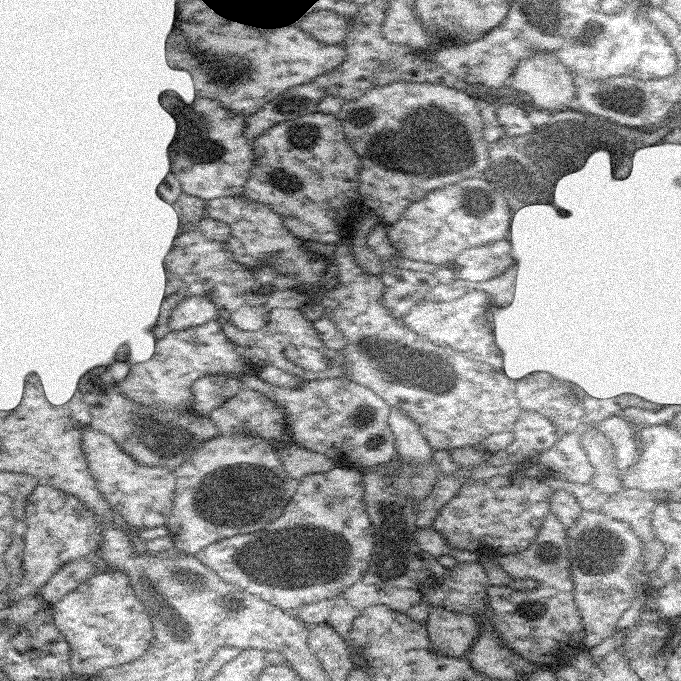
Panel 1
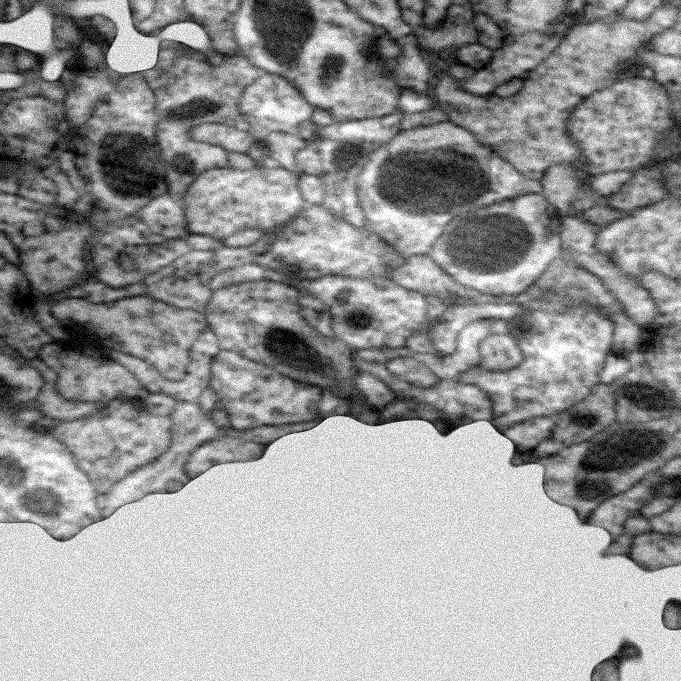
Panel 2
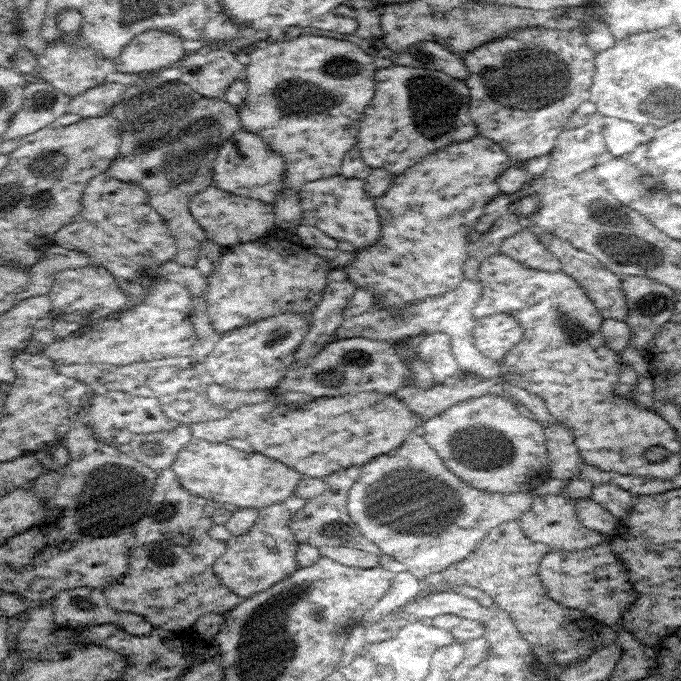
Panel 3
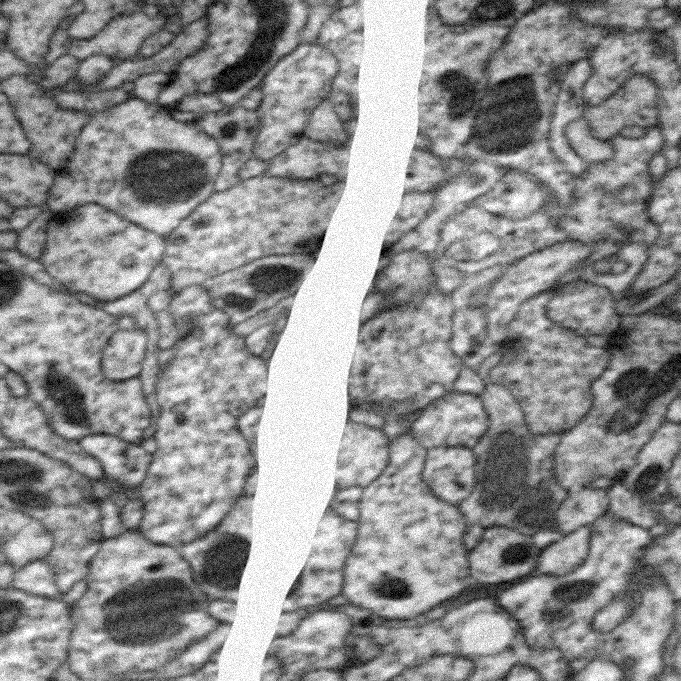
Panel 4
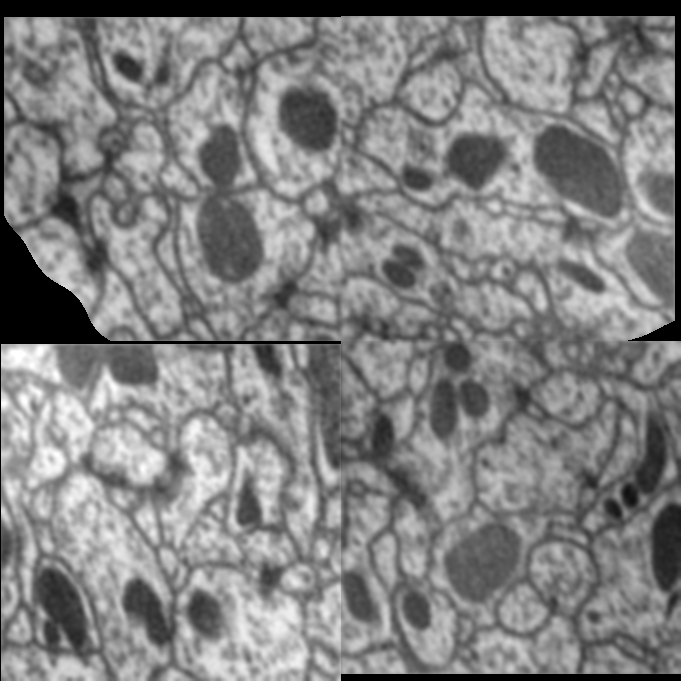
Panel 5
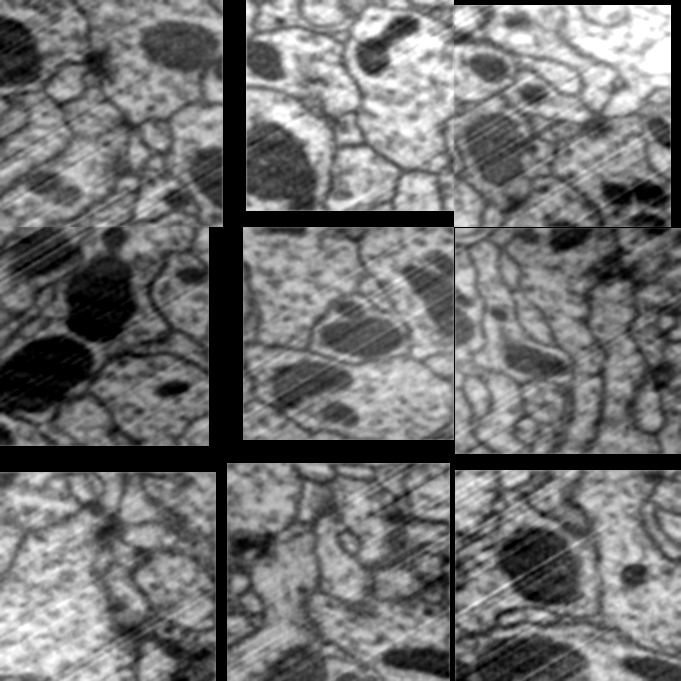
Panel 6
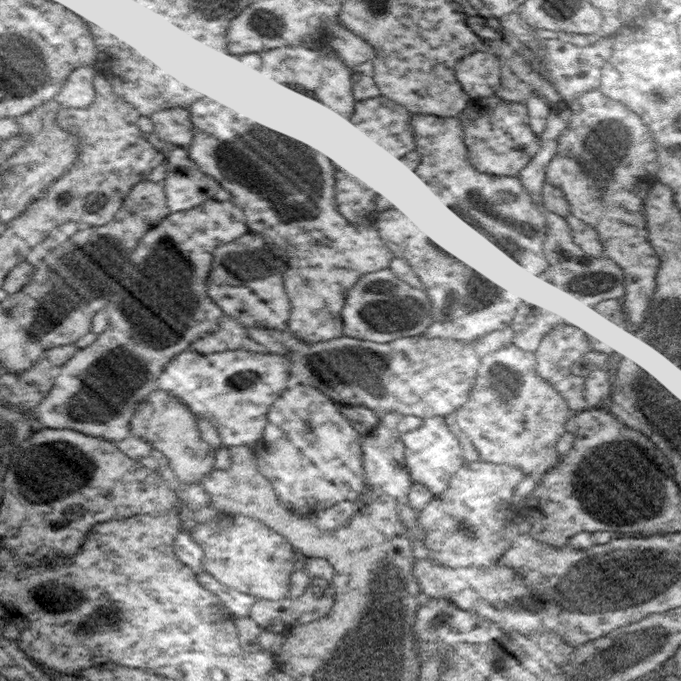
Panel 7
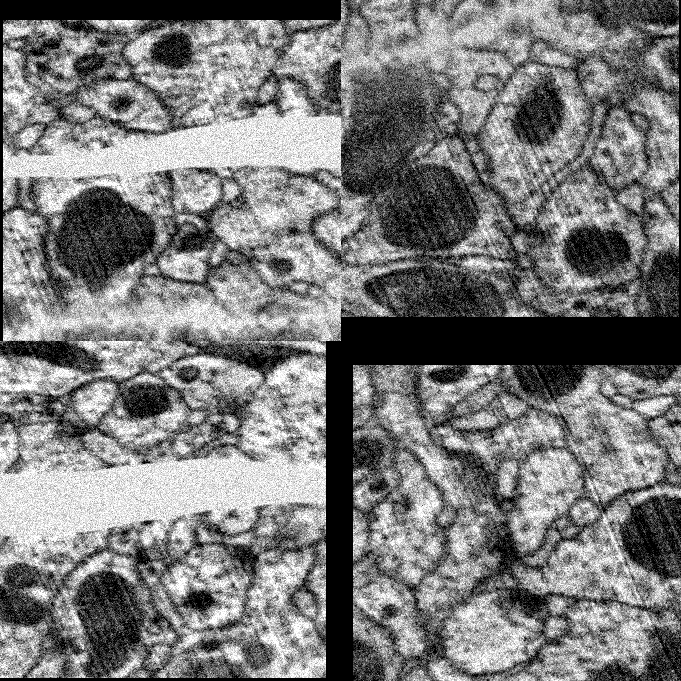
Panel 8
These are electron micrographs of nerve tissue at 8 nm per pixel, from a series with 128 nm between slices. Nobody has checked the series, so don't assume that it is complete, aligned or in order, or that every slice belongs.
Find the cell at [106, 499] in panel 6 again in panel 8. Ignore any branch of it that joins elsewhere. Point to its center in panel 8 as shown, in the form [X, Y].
[546, 483]

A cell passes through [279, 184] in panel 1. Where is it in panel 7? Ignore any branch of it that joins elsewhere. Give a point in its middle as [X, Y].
[288, 18]

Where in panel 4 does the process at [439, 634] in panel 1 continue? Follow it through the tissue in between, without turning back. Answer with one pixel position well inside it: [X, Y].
[291, 90]

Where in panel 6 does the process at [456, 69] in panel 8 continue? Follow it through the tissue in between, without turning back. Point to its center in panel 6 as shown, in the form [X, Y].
[497, 430]

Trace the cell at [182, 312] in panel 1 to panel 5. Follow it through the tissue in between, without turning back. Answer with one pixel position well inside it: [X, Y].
[351, 172]

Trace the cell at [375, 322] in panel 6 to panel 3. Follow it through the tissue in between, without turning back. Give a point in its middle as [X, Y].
[348, 366]

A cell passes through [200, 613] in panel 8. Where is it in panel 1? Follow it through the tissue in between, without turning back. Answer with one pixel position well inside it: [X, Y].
[480, 264]

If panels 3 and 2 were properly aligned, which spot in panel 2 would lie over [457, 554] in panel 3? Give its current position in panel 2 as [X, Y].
[473, 136]

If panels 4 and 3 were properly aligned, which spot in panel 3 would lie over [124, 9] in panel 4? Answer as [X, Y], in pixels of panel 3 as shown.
[408, 670]

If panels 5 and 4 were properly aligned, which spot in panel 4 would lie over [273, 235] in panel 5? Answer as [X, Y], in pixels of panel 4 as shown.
[128, 575]

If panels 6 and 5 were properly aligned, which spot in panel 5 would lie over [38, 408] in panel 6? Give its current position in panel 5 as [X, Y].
[598, 153]

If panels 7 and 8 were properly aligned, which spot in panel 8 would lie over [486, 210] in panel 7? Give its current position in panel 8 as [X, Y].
[232, 657]

